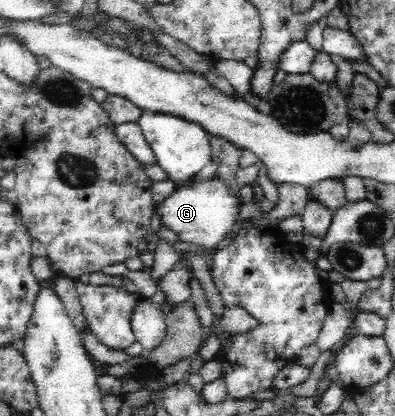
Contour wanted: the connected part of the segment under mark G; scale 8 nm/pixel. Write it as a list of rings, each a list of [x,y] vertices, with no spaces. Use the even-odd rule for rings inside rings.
[[[210,179],[208,182],[181,184],[171,196],[156,204],[155,212],[165,232],[174,233],[180,242],[203,246],[206,255],[210,255],[215,246],[232,232],[240,213],[238,206],[235,195],[225,185]]]

